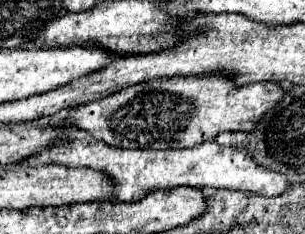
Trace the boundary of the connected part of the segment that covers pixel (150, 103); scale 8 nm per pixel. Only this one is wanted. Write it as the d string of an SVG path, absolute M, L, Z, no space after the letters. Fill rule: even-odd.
M161 78L69 110L67 124L117 148L191 148L221 132L247 132L283 98L277 82L235 88L223 78Z

